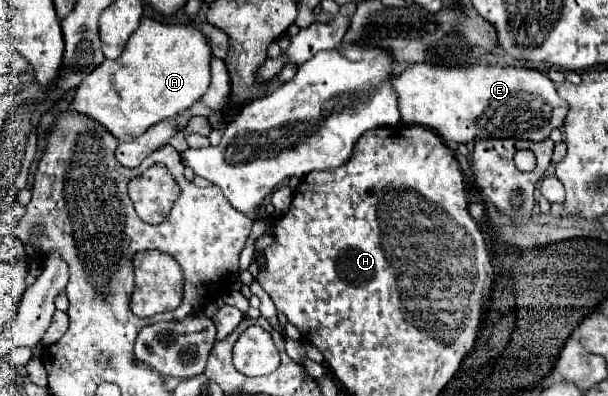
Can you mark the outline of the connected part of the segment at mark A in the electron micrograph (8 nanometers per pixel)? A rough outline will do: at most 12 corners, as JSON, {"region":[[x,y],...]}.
{"region":[[143,16],[71,108],[121,142],[191,108],[211,82],[193,24]]}

